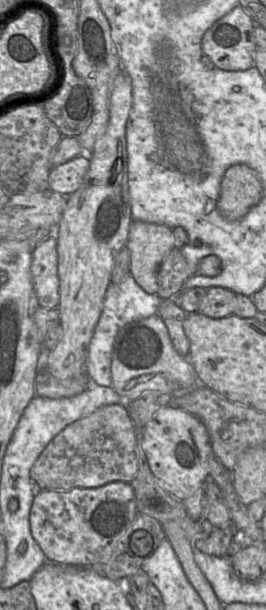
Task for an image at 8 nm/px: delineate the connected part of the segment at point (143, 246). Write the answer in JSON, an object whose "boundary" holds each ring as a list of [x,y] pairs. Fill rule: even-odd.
{"boundary":[[[133,219],[125,248],[130,252],[130,274],[149,294],[157,294],[157,274],[168,252],[175,247],[172,228]]]}

